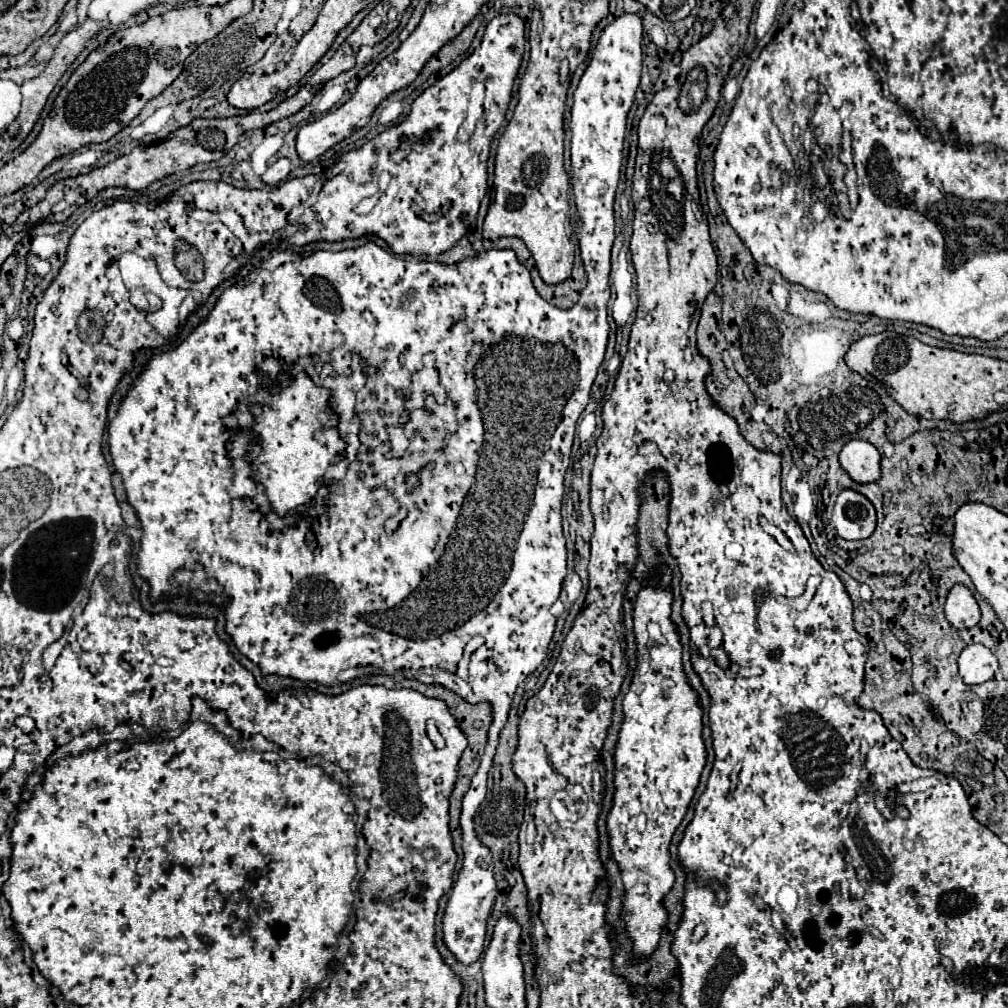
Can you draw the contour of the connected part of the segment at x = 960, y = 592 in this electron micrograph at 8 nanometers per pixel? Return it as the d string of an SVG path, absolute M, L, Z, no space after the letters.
M954 585L946 599L946 619L956 629L974 627L980 621L980 609L972 591L964 585Z

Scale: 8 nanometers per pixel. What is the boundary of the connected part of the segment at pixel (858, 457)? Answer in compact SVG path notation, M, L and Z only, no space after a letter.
M848 441L840 451L840 465L856 483L870 483L880 477L880 453L868 441Z

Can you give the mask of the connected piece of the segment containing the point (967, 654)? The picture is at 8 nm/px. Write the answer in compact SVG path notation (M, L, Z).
M972 643L962 649L958 657L958 667L966 685L986 683L998 673L998 661L994 653L980 643Z

